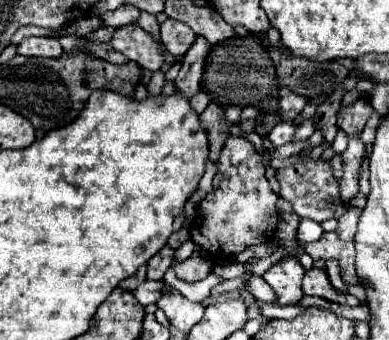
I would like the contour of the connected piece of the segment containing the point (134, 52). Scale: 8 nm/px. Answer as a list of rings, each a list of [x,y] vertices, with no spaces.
[[[137,24],[118,27],[112,41],[112,49],[126,55],[130,61],[136,61],[140,67],[158,71],[166,65],[164,49],[150,33],[146,33]]]

